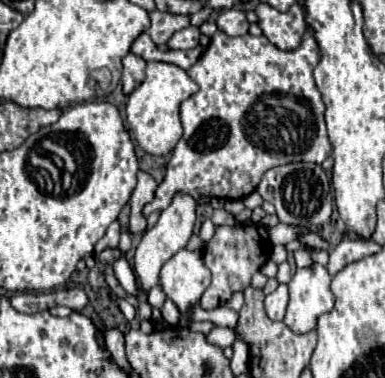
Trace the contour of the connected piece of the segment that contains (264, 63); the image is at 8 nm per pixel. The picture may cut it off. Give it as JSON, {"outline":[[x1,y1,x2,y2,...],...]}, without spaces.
{"outline":[[306,28,302,44,290,52,278,50,272,42,268,42,266,36,246,34,232,38,218,30,200,60,188,70,188,76,200,86,200,90,180,104,184,136,172,150,166,176,158,184,154,200,144,206,142,214,148,216,164,210,176,192,190,192,194,198,210,196,222,200,240,200,254,192,262,174,274,166,290,162,322,164,332,154,332,146,324,124,324,102,312,78,312,70,320,58,320,48,312,28]]}

